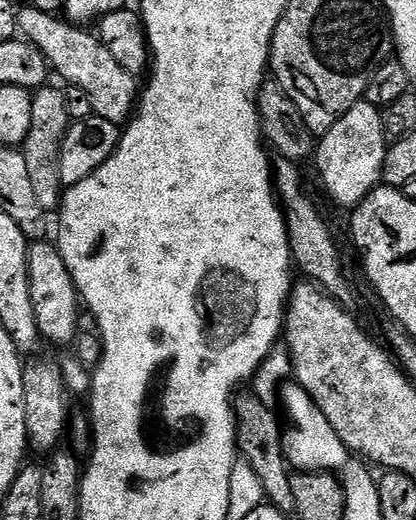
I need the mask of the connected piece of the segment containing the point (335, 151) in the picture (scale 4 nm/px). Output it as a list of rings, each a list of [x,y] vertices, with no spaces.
[[[366,102],[353,105],[324,136],[318,137],[313,164],[319,167],[323,188],[333,203],[353,210],[373,189],[380,187],[388,143],[382,111]]]

